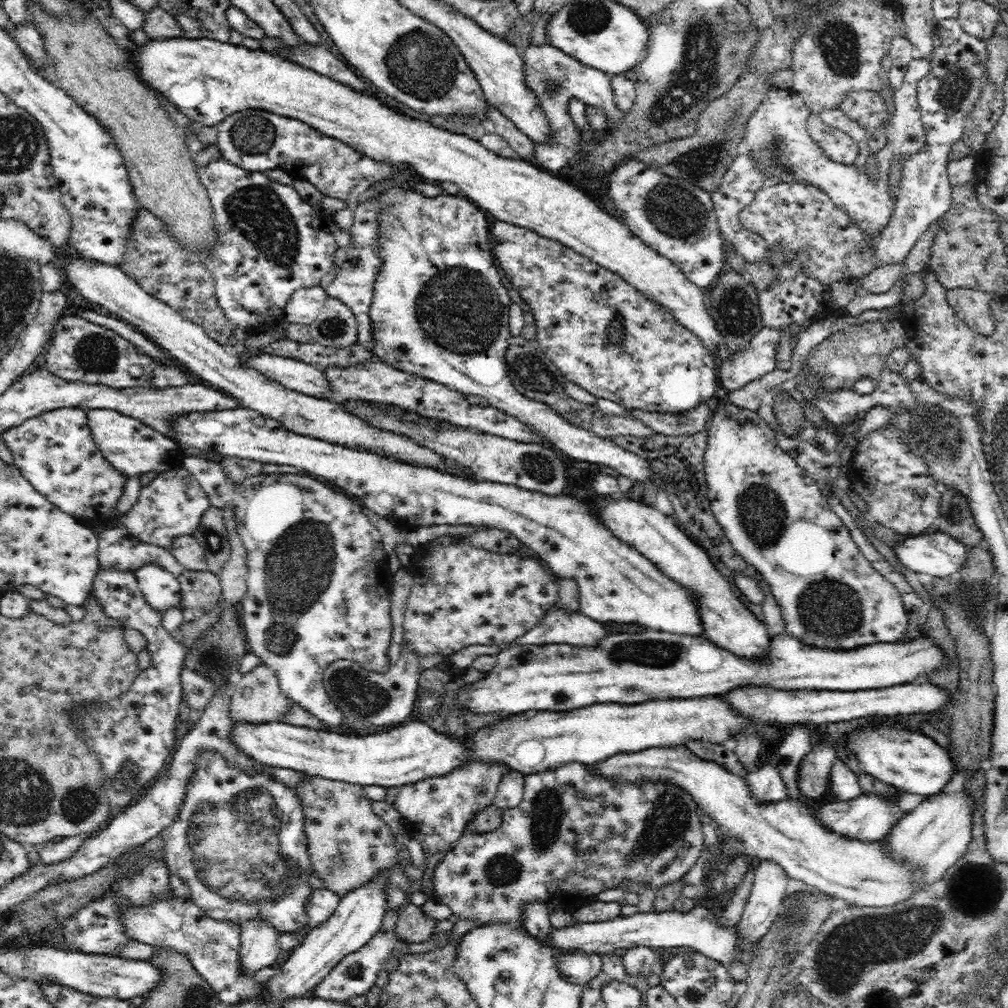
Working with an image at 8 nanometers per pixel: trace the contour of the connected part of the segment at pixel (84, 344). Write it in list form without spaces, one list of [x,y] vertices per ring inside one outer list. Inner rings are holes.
[[[69,311],[53,326],[53,335],[45,345],[44,356],[48,372],[68,381],[114,388],[164,388],[188,384],[188,374],[181,372],[170,360],[164,365],[156,363],[111,328],[90,322]]]

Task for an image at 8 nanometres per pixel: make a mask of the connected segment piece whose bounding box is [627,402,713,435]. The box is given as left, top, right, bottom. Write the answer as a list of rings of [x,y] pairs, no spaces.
[[[702,402],[688,412],[670,414],[669,412],[648,412],[646,410],[627,409],[631,416],[642,421],[654,433],[664,435],[692,435],[707,428],[713,412],[713,404]]]

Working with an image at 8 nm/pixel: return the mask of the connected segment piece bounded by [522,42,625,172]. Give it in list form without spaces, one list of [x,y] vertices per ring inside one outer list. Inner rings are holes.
[[[546,42],[542,45],[529,45],[522,58],[524,81],[530,90],[534,91],[542,111],[548,117],[552,127],[550,142],[534,142],[534,158],[543,170],[558,172],[564,166],[572,166],[573,158],[581,151],[581,131],[577,129],[569,113],[569,100],[576,99],[584,105],[599,106],[605,112],[607,124],[612,130],[620,126],[625,114],[617,110],[614,103],[614,93],[611,87],[611,75],[582,64],[573,56],[568,56],[559,48]]]

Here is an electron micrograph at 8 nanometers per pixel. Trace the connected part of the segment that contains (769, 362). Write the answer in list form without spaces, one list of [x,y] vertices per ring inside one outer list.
[[[764,327],[748,346],[734,352],[730,361],[719,361],[719,381],[722,392],[742,388],[749,382],[778,370],[776,367],[776,348],[780,342],[779,329]]]

